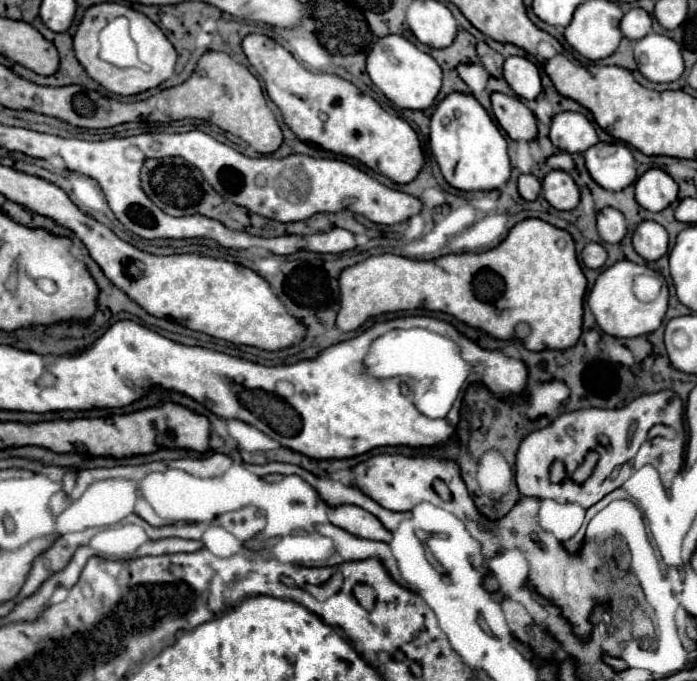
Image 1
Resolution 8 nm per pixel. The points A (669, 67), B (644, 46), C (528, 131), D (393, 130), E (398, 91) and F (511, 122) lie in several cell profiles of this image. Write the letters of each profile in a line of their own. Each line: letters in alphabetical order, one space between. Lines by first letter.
A B
C F
D
E

